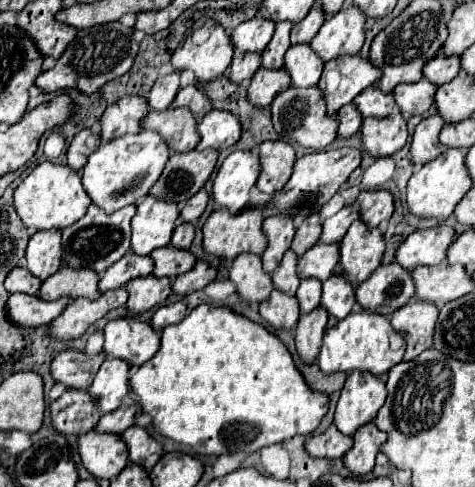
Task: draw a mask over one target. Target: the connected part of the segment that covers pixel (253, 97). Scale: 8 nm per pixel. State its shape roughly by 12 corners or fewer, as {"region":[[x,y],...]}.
{"region":[[260,68],[248,86],[248,102],[266,108],[290,86],[284,68]]}

